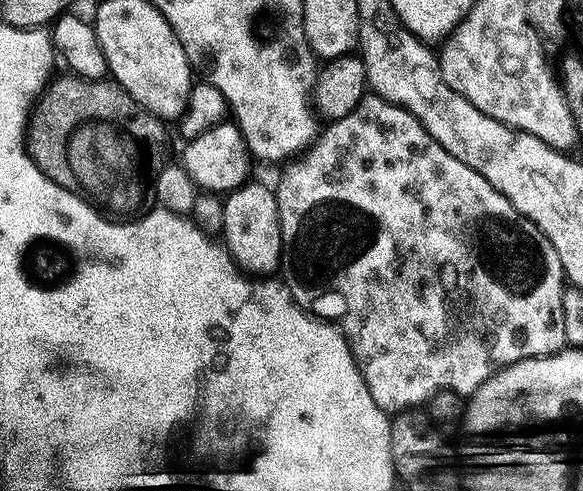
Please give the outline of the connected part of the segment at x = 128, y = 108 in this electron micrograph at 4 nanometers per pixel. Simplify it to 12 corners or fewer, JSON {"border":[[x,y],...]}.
{"border":[[57,76],[30,117],[26,152],[58,187],[74,193],[64,161],[70,131],[94,115],[120,123],[151,150],[164,137],[111,79]]}

